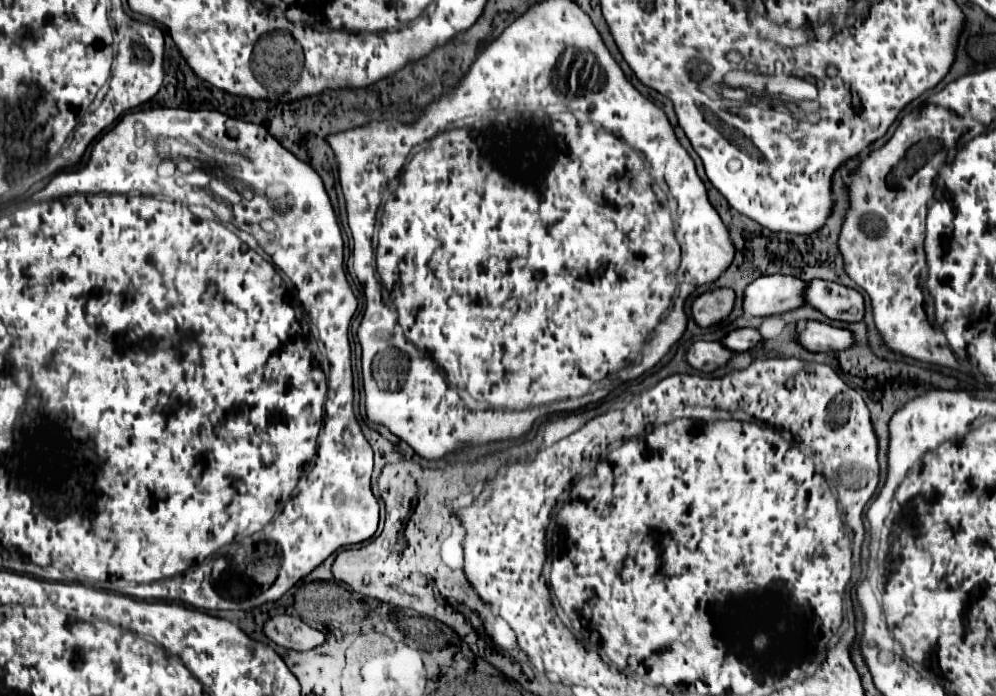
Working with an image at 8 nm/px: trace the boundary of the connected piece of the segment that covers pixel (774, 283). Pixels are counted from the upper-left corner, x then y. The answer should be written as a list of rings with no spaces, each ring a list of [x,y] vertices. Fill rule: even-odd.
[[[761,275],[745,289],[743,311],[753,317],[781,315],[805,305],[807,283],[791,275]]]

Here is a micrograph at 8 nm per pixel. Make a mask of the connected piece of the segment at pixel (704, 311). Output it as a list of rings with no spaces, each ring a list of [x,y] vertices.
[[[715,289],[693,303],[693,317],[699,327],[711,327],[719,321],[727,319],[735,307],[735,291],[733,289]]]

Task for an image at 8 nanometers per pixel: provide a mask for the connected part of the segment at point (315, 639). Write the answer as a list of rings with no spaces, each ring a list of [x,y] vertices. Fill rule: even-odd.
[[[277,615],[269,619],[265,623],[265,635],[277,645],[295,651],[309,651],[325,643],[325,635],[321,631],[309,627],[299,617],[291,615]]]

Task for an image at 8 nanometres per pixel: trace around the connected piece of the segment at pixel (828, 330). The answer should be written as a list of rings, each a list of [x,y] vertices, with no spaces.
[[[809,321],[807,329],[799,335],[799,343],[809,351],[831,353],[831,351],[843,351],[853,347],[855,337],[849,329],[837,329],[825,323]]]

